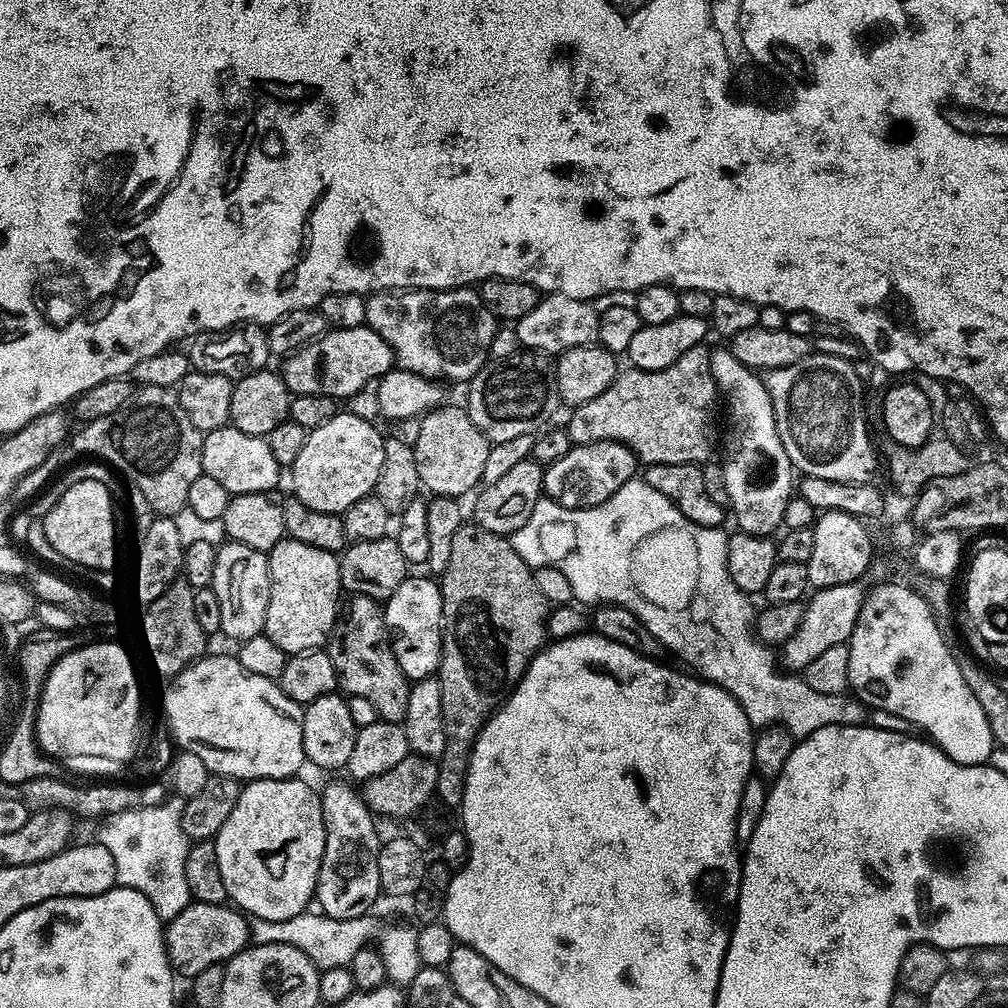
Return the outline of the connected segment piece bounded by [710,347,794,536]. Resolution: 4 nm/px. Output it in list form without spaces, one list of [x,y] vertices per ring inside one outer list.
[[[727,347],[711,349],[712,358],[710,360],[710,370],[716,379],[716,387],[728,399],[728,460],[723,461],[724,473],[726,474],[726,490],[730,495],[730,512],[734,514],[737,522],[736,526],[739,531],[754,534],[755,536],[767,536],[774,532],[774,528],[780,528],[783,520],[783,514],[787,506],[787,502],[791,499],[794,490],[794,469],[792,463],[789,462],[789,456],[786,454],[785,447],[782,446],[782,438],[778,438],[778,430],[776,429],[776,419],[774,418],[774,410],[770,402],[770,394],[766,390],[763,379],[753,369],[742,366],[742,362],[738,362],[738,358],[734,358],[734,354]]]

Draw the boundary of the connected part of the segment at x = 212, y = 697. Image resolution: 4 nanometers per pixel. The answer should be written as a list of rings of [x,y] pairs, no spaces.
[[[235,655],[202,656],[181,667],[175,673],[172,688],[164,692],[163,719],[173,741],[183,751],[198,754],[214,776],[229,776],[241,782],[295,777],[306,759],[302,746],[304,708],[292,701],[277,681],[262,678],[262,674],[250,674]]]

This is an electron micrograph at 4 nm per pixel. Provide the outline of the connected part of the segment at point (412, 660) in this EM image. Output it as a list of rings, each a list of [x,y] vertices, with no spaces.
[[[409,575],[383,605],[384,625],[388,628],[388,639],[392,641],[394,658],[398,658],[402,674],[412,682],[437,675],[442,651],[444,611],[440,585],[435,579],[424,576]]]

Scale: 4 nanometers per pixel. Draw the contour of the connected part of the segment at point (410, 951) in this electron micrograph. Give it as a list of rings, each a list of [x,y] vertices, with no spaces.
[[[305,910],[299,912],[297,916],[294,918],[286,918],[285,920],[267,920],[266,918],[255,918],[251,921],[250,924],[250,940],[252,944],[289,944],[290,946],[294,946],[298,950],[302,950],[302,954],[306,954],[310,958],[310,962],[314,962],[317,968],[323,970],[326,968],[346,968],[348,967],[349,962],[354,958],[354,954],[358,954],[358,950],[362,950],[371,940],[371,936],[376,936],[375,943],[378,945],[380,949],[380,953],[382,954],[382,962],[386,962],[386,970],[388,971],[388,980],[391,981],[393,985],[396,986],[407,986],[414,982],[414,978],[418,974],[418,970],[420,969],[421,962],[418,956],[418,932],[415,927],[411,923],[408,924],[388,924],[383,928],[382,925],[379,924],[378,921],[375,920],[375,915],[369,914],[366,916],[359,916],[358,918],[350,918],[349,920],[335,920],[334,918],[330,918],[329,916],[325,916],[316,910]]]

